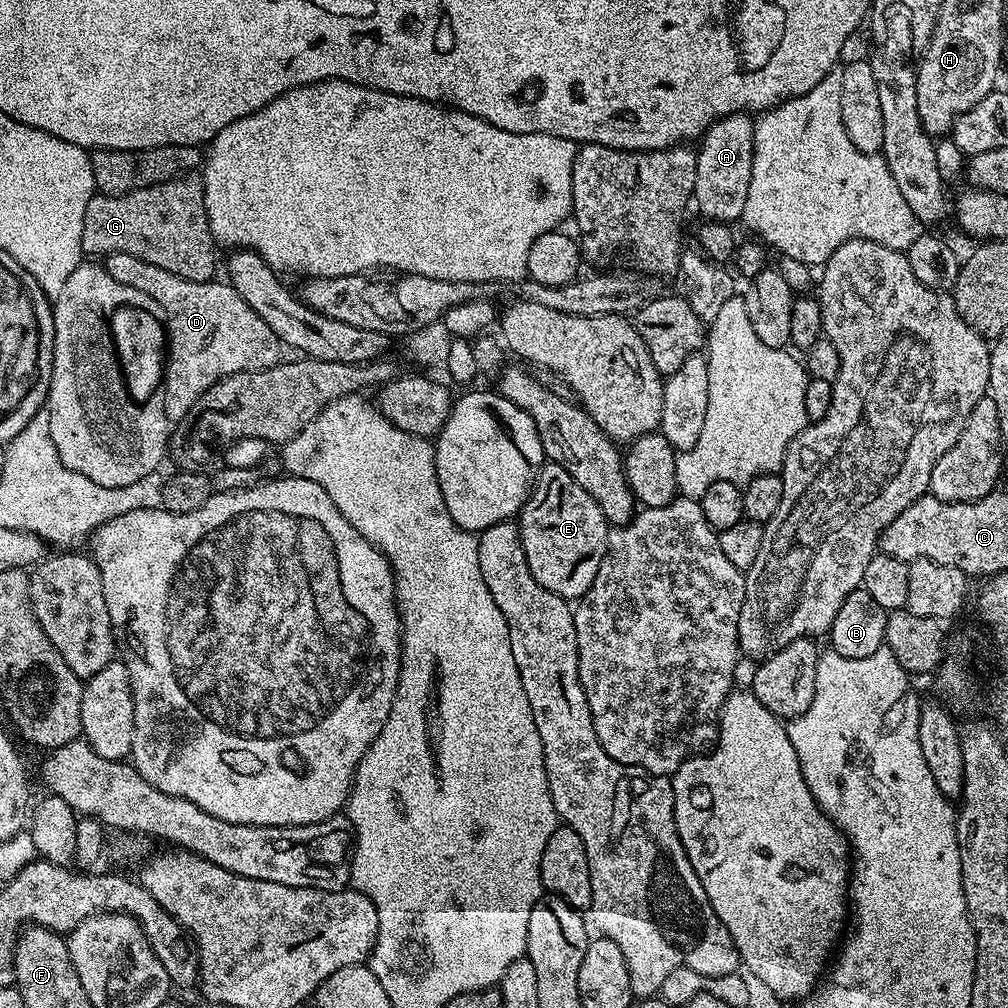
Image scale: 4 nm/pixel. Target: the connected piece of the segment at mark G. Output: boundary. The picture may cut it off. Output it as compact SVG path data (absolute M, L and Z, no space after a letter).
M181 174L173 180L148 184L145 188L135 188L133 192L121 196L92 196L90 206L86 206L86 218L82 222L82 250L92 258L106 258L115 252L134 254L134 258L142 258L142 262L154 262L154 266L162 266L162 270L170 270L170 274L186 278L190 282L213 279L217 275L218 245L212 239L212 231L208 225L203 179L196 174Z

